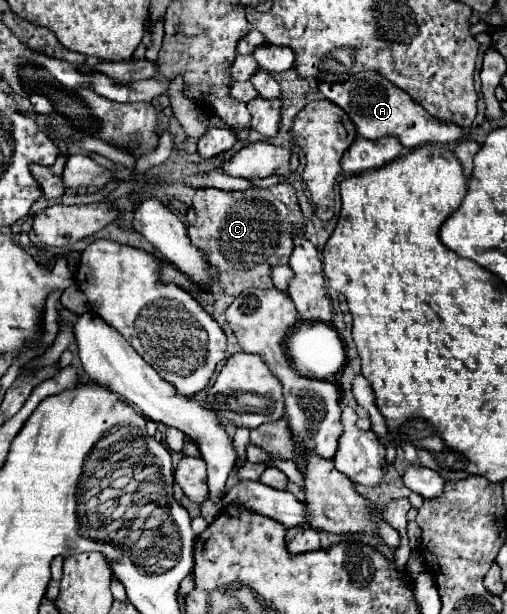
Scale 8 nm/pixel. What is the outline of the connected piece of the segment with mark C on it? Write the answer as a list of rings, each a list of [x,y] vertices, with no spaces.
[[[280,182],[272,188],[248,188],[244,192],[198,188],[192,208],[196,210],[196,222],[188,226],[188,236],[216,270],[216,280],[224,292],[234,298],[246,288],[274,288],[272,268],[288,266],[294,238],[306,236],[304,214],[290,182]]]

